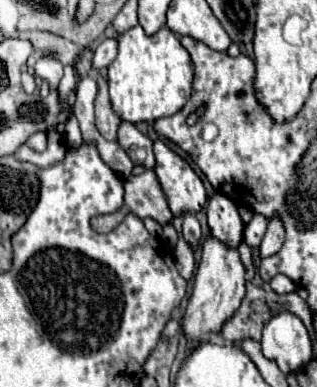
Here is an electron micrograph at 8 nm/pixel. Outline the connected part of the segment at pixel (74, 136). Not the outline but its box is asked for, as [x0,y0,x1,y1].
[63,108,83,148]

